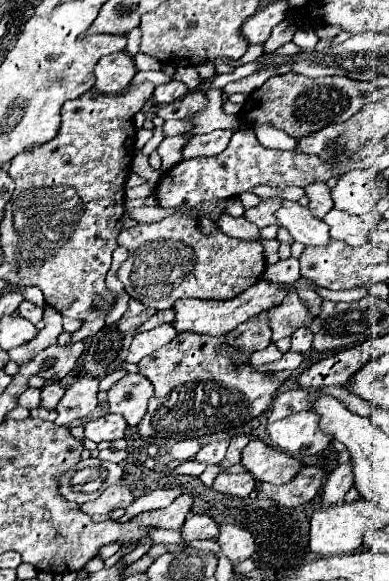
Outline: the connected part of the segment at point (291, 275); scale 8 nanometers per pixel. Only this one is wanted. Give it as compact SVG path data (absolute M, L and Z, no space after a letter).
M290 256L285 260L266 267L262 278L273 283L294 284L300 278L300 263L297 258Z

